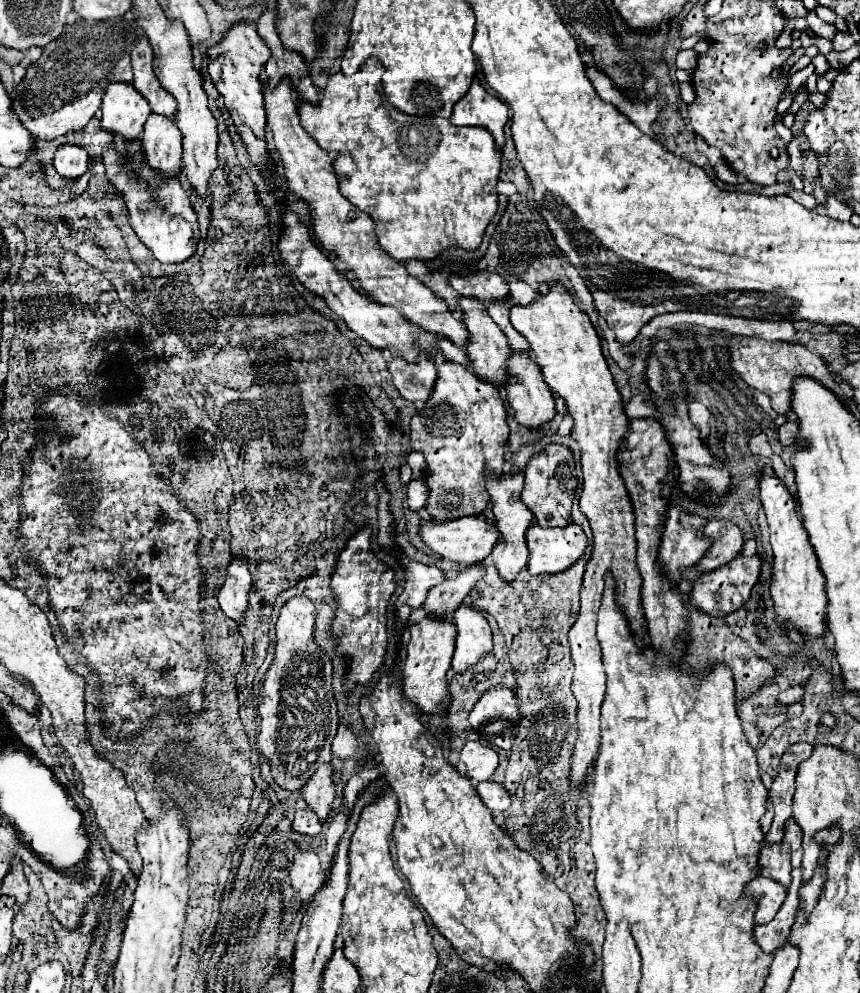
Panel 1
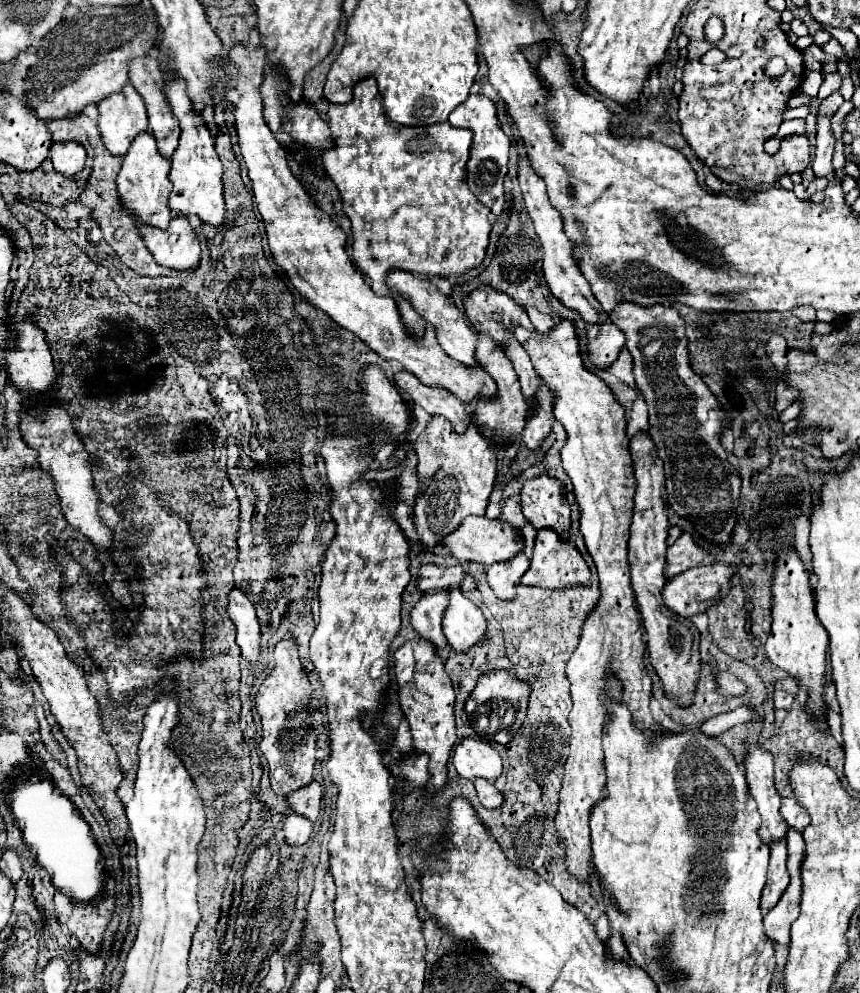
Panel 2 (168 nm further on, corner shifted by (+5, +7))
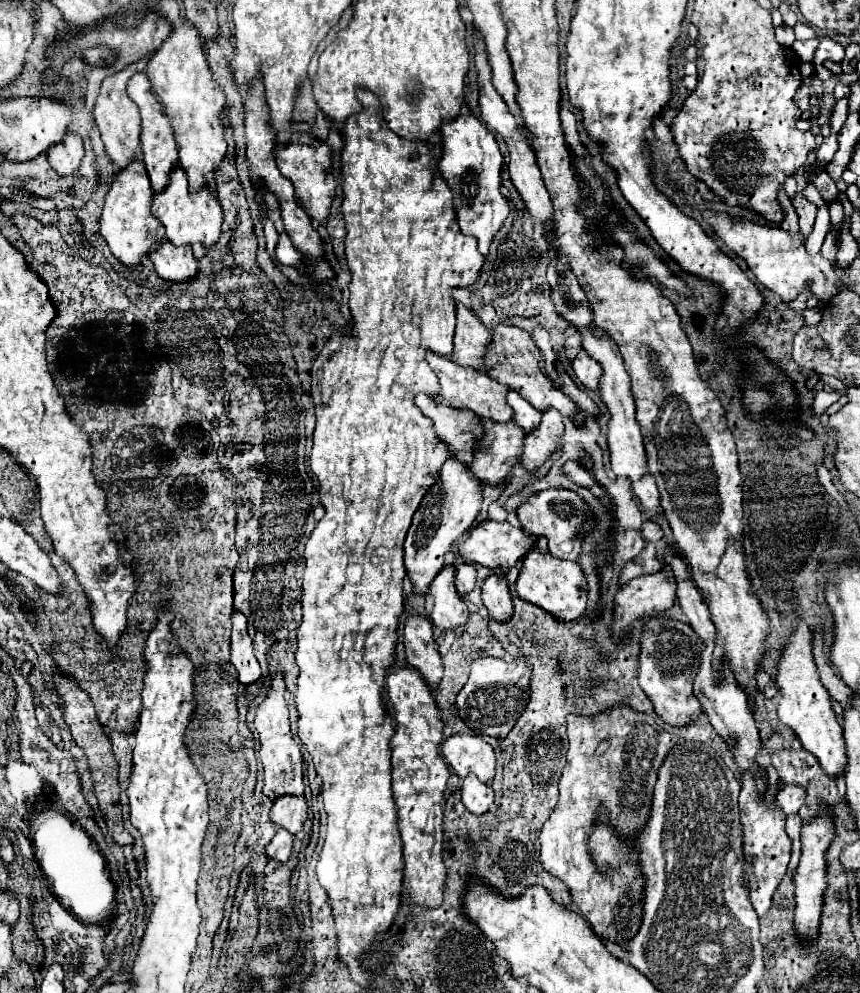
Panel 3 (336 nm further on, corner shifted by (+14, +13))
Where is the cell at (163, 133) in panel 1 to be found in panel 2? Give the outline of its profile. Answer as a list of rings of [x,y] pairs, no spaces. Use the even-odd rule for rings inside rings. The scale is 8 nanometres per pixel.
[[[141,133],[139,137],[135,137],[131,149],[123,157],[123,167],[117,175],[117,189],[123,207],[127,207],[139,221],[155,225],[159,229],[167,229],[171,221],[171,211],[167,209],[167,197],[171,193],[169,169],[171,161],[159,153],[155,137],[151,137],[151,133]]]

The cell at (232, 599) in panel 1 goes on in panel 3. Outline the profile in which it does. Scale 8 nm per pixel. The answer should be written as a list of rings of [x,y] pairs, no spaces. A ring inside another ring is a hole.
[[[234,613],[232,615],[232,647],[230,647],[230,657],[232,657],[232,665],[238,671],[238,681],[242,685],[252,685],[256,681],[260,681],[262,671],[260,665],[254,657],[254,649],[252,649],[252,639],[248,635],[246,629],[246,617],[242,613]]]

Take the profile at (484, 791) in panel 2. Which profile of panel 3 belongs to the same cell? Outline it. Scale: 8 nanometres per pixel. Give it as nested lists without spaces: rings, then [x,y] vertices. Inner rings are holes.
[[[468,775],[462,783],[462,803],[466,807],[466,811],[474,813],[474,815],[484,815],[490,807],[490,803],[494,801],[494,793],[492,787],[482,783],[476,775]]]

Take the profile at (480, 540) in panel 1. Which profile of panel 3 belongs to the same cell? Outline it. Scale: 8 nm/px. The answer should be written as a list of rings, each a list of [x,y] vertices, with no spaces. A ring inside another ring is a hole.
[[[484,521],[480,525],[476,525],[468,539],[460,545],[460,557],[468,563],[476,563],[476,565],[484,565],[488,569],[502,569],[508,571],[512,567],[518,565],[518,561],[524,559],[524,555],[528,551],[532,551],[536,545],[536,537],[528,537],[520,527],[514,527],[512,523],[504,521]]]

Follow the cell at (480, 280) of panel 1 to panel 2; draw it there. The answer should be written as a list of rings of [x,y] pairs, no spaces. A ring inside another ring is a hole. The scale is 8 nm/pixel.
[[[481,285],[463,297],[463,307],[475,329],[487,333],[499,347],[505,347],[507,333],[513,331],[515,325],[533,329],[525,309],[491,285]]]

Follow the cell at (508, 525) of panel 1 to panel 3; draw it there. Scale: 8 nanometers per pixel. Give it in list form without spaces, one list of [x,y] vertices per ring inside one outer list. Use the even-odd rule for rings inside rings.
[[[494,571],[494,575],[490,575],[484,585],[482,585],[482,603],[488,609],[488,617],[496,623],[506,623],[510,621],[514,607],[512,607],[512,599],[510,599],[510,591],[504,579],[502,571]]]

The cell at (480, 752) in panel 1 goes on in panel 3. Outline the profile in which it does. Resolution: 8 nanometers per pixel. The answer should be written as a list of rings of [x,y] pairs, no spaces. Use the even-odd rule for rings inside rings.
[[[458,733],[448,737],[442,745],[442,755],[460,779],[474,773],[480,781],[488,783],[496,773],[496,755],[490,743],[478,735]]]

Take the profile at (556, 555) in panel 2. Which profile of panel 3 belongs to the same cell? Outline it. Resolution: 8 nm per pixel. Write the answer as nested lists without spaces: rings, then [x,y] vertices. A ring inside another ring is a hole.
[[[538,539],[536,549],[532,549],[520,567],[520,577],[516,581],[516,593],[520,599],[538,605],[540,609],[554,615],[558,621],[574,621],[584,615],[586,599],[588,599],[588,585],[586,577],[578,563],[556,559],[548,553],[546,539]]]

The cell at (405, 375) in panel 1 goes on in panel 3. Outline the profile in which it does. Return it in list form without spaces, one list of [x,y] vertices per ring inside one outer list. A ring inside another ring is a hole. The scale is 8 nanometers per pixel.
[[[424,393],[416,395],[416,405],[426,417],[432,419],[438,439],[452,449],[474,451],[478,439],[482,439],[482,419],[472,411],[438,405]]]

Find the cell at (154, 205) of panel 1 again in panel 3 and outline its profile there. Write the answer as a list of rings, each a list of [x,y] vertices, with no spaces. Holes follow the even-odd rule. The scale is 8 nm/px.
[[[164,241],[158,249],[154,249],[150,261],[154,263],[158,277],[164,281],[184,283],[198,275],[198,259],[188,245],[176,247],[170,241]]]

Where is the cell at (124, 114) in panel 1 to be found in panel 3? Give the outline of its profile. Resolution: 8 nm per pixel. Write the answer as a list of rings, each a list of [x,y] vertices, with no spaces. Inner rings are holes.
[[[148,57],[136,61],[134,65],[128,65],[124,71],[118,71],[118,73],[114,73],[114,75],[108,75],[108,77],[102,81],[100,95],[98,95],[98,99],[96,99],[94,121],[96,121],[96,127],[98,127],[98,131],[100,131],[104,149],[106,149],[108,157],[112,159],[112,163],[114,163],[118,169],[124,169],[124,167],[138,155],[138,147],[140,147],[140,115],[138,115],[136,103],[134,103],[134,101],[128,97],[128,93],[126,93],[126,83],[128,83],[128,79],[130,79],[134,73],[144,71],[144,69],[146,69],[146,63],[148,63]]]

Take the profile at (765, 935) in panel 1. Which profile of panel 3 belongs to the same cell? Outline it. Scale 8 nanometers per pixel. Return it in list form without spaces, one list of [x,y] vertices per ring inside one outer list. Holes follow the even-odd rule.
[[[790,815],[788,821],[786,821],[786,833],[792,839],[792,859],[790,859],[788,871],[798,869],[798,861],[800,861],[800,829],[802,829],[800,815]]]

